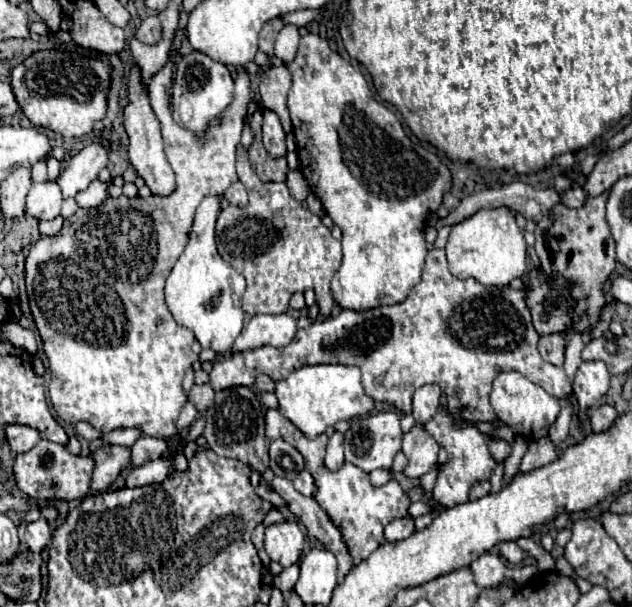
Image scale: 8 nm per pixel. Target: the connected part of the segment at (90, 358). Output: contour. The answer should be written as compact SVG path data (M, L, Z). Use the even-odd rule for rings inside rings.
M168 61L154 77L148 87L152 111L156 113L164 139L166 159L176 175L176 191L172 195L150 195L150 197L108 197L100 207L78 209L70 219L64 219L62 229L56 235L40 237L26 261L26 291L30 299L30 311L38 333L44 343L52 379L48 393L58 417L70 425L88 421L100 433L110 433L122 427L138 427L144 435L156 439L176 437L178 415L190 399L198 413L204 413L214 403L214 389L210 383L202 387L194 385L190 397L182 391L182 379L186 367L190 367L198 355L192 353L190 345L194 333L178 325L164 301L164 281L170 275L176 259L188 243L192 229L194 211L206 195L222 195L234 181L236 175L236 145L244 127L244 113L250 101L250 79L248 73L238 73L234 81L234 99L224 109L224 115L208 127L208 135L200 139L194 131L178 125L170 111L170 87L172 87L174 63Z

